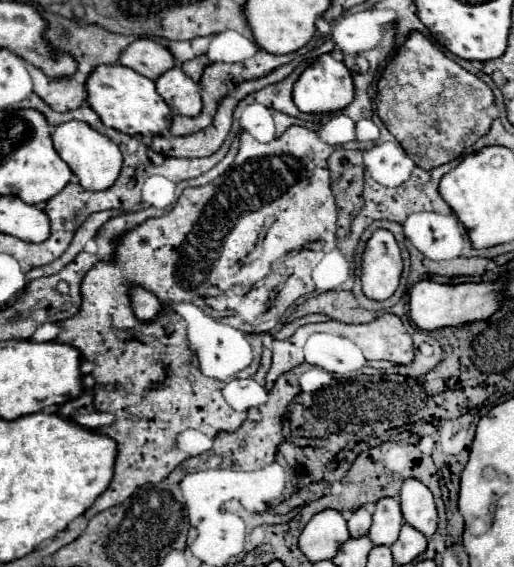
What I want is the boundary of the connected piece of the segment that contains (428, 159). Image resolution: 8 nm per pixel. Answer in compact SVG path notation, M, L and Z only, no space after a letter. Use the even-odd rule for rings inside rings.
M412 32L404 46L396 52L396 56L388 62L378 80L378 96L376 96L376 110L384 126L396 136L402 144L406 154L414 160L416 166L422 170L438 168L454 158L458 158L466 148L470 148L478 138L488 134L492 126L492 116L488 114L490 106L494 104L494 94L478 76L464 70L452 58L448 58L430 38L422 36L420 32Z

